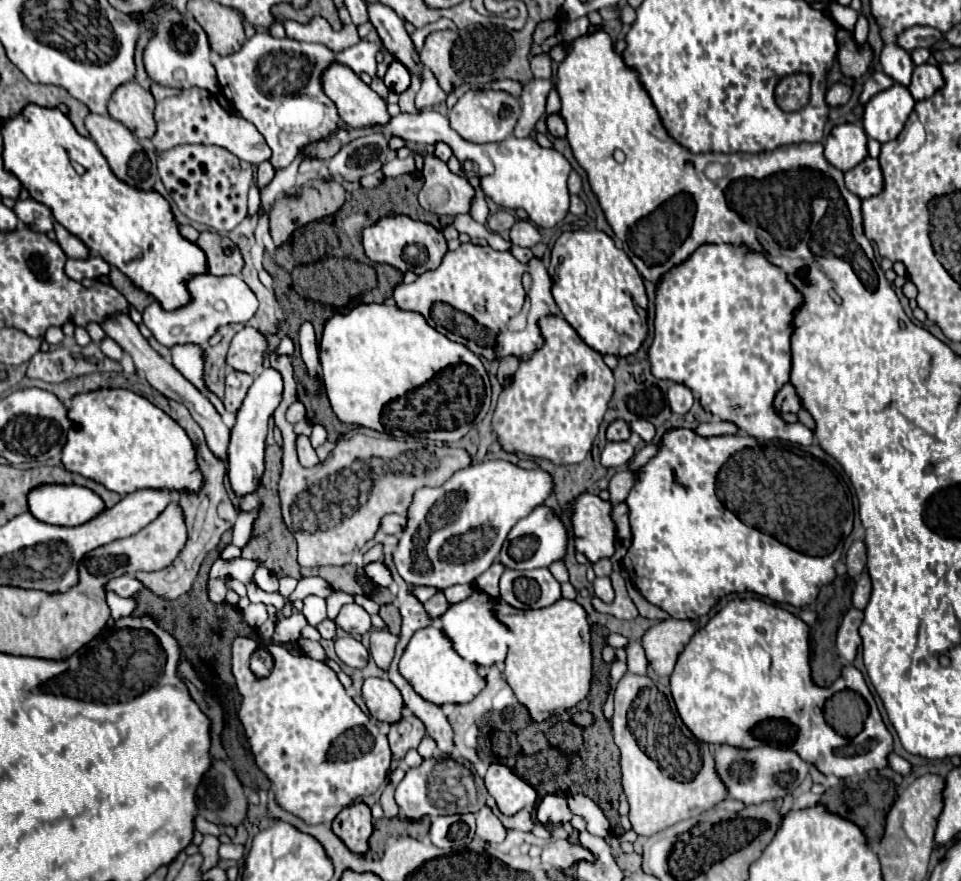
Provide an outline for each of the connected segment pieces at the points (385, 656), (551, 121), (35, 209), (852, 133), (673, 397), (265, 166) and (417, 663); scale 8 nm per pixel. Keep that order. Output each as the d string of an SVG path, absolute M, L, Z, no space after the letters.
M371 631L371 657L373 661L383 669L387 671L391 659L393 659L393 651L395 651L395 645L397 645L397 635L391 635L389 631Z
M559 113L547 115L547 129L553 137L565 137L565 133L567 133L567 127L563 125L563 117Z
M19 199L13 207L13 213L23 225L27 225L29 229L35 229L37 233L49 233L53 229L51 211L33 199L27 199L27 201Z
M845 123L831 129L825 159L841 171L849 171L867 157L867 135L861 125Z
M671 383L669 391L667 391L667 401L669 401L669 407L671 407L673 413L685 415L693 405L693 393L685 385Z
M261 161L259 167L257 167L257 185L259 185L259 189L263 189L273 179L273 175L275 175L273 165L269 161Z
M433 625L419 629L413 633L409 645L405 647L401 661L399 661L399 673L411 683L411 687L425 699L435 705L447 705L447 703L469 703L483 687L485 679L479 675L479 667L463 661L455 649L451 647L445 633Z

